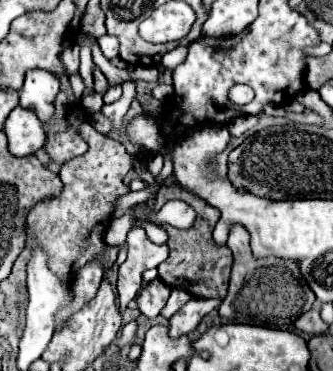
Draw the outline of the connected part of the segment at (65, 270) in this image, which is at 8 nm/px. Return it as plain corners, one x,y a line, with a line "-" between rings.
82,123
80,135
86,139
90,149
60,167
58,175
64,183
64,191
58,197
40,201
28,213
28,227
32,227
36,243
40,243
48,255
48,269
60,275
66,283
72,283
76,273
94,259
102,261
104,271
108,271
116,261
120,247
106,245
102,237
110,225
108,217
112,217
116,199
130,193
130,187
124,185
122,177
133,168
132,157
120,141
98,133
90,123

